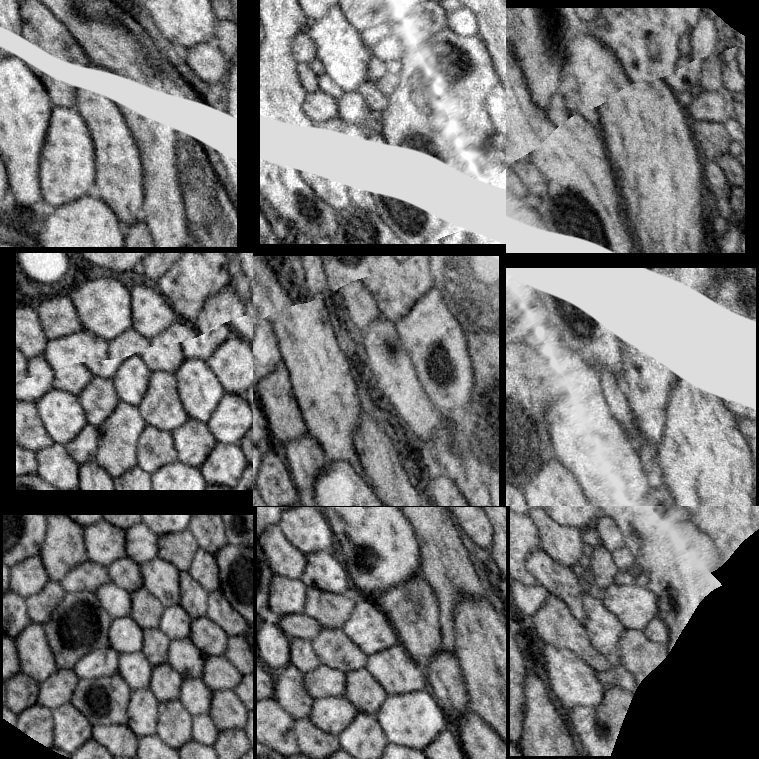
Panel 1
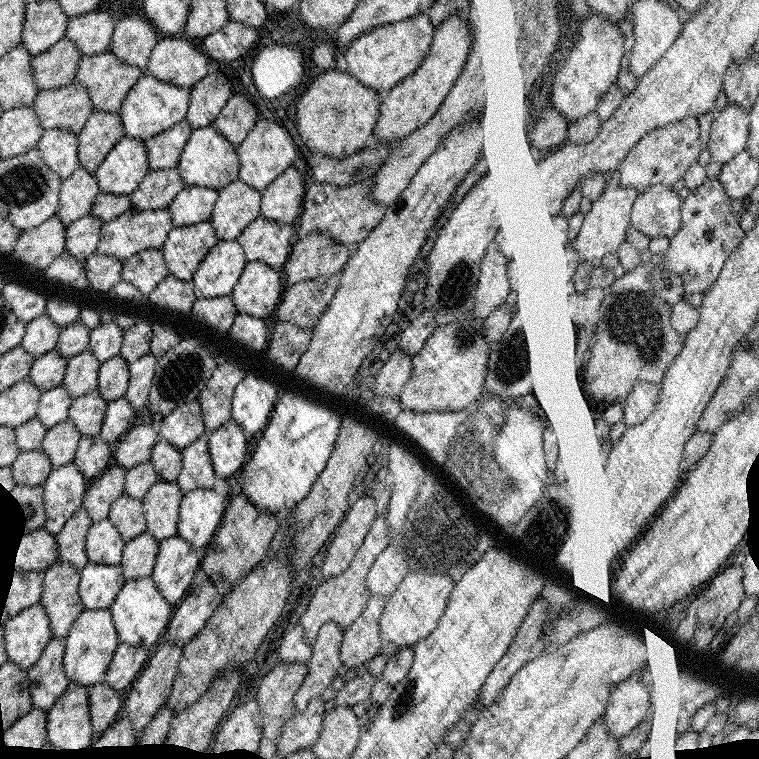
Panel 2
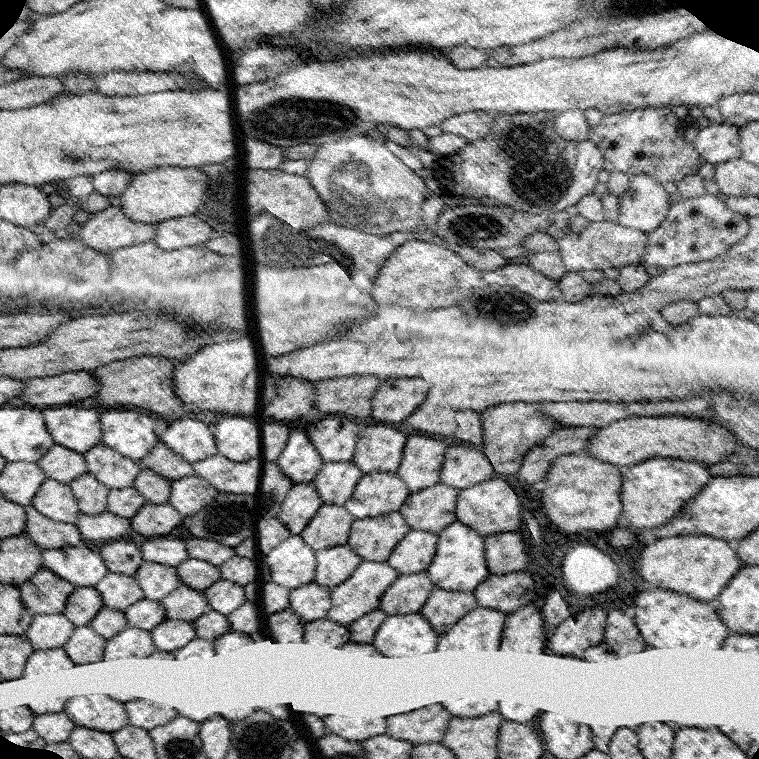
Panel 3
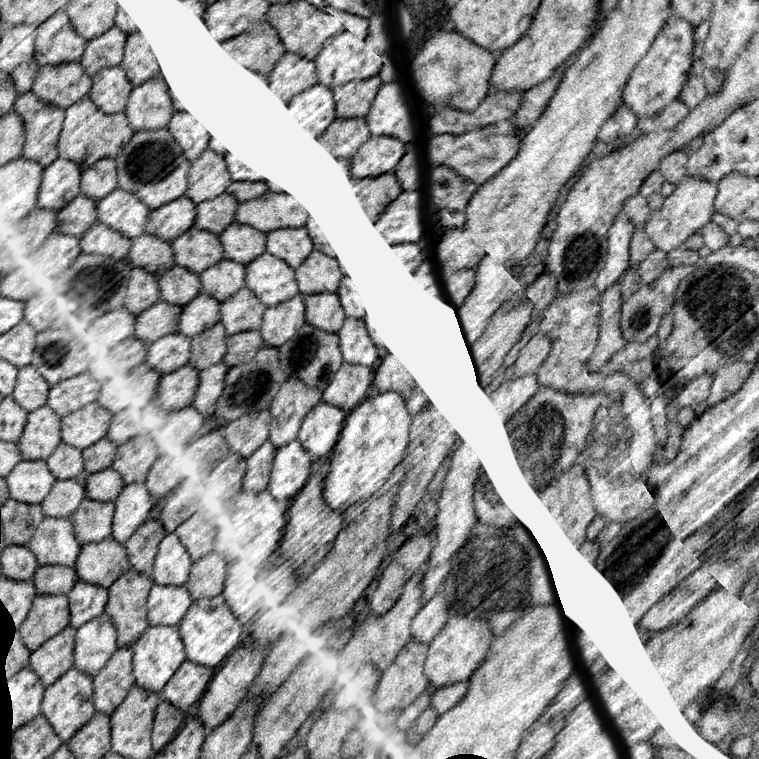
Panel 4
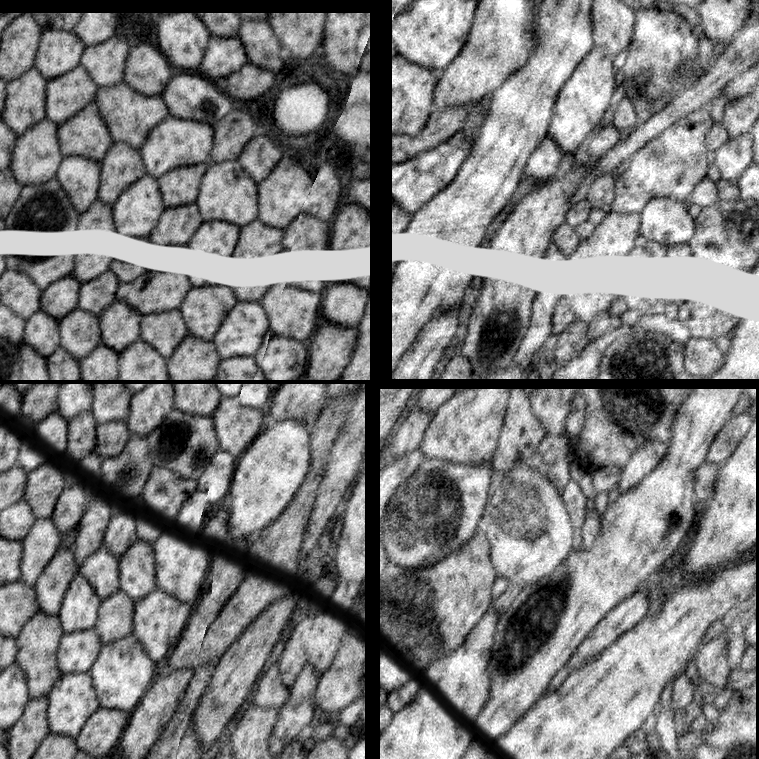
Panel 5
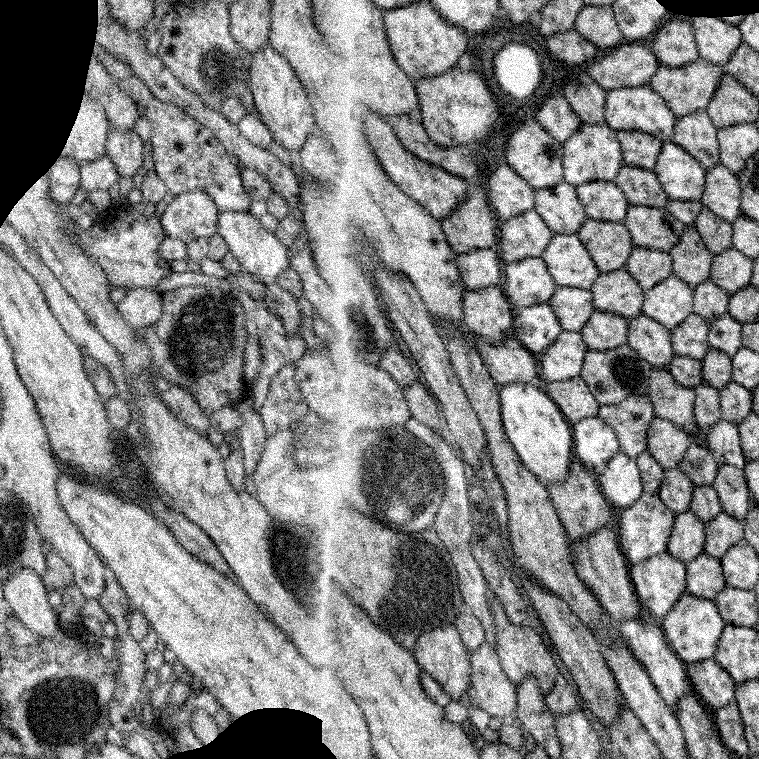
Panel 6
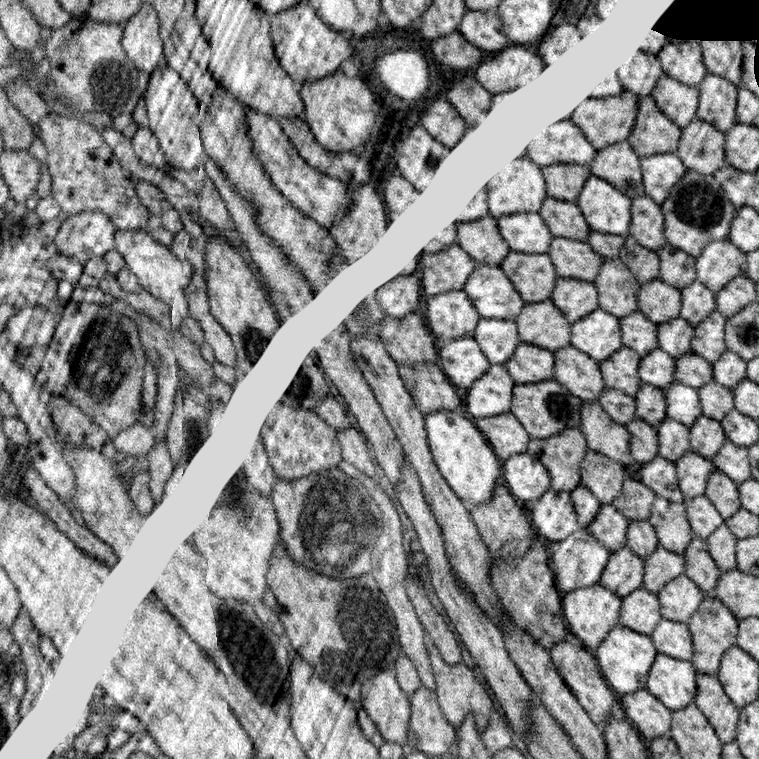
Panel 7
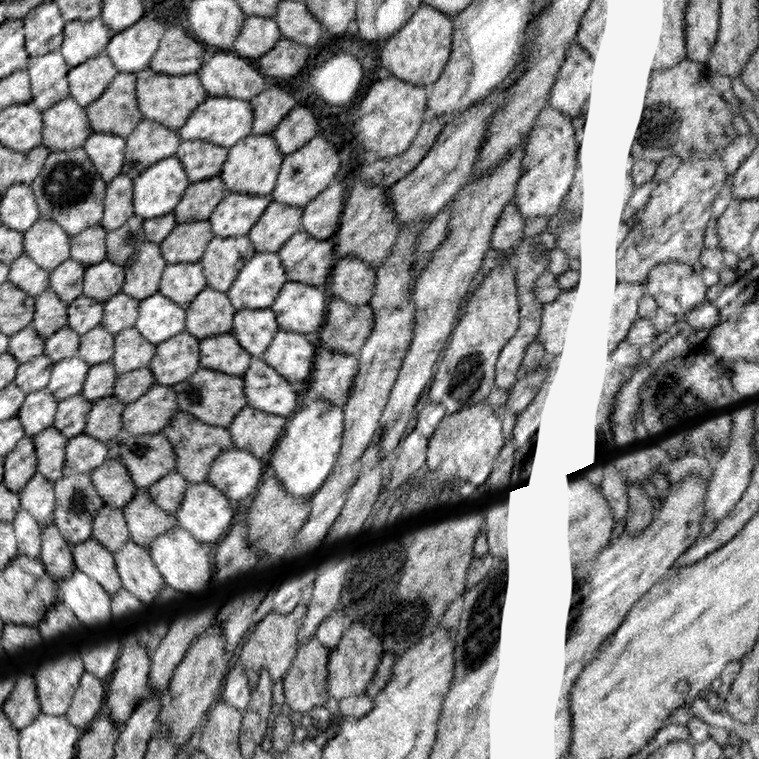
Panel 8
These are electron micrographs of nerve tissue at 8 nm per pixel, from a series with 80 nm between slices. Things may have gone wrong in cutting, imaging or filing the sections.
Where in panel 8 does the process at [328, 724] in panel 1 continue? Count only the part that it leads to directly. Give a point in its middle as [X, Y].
[87, 600]

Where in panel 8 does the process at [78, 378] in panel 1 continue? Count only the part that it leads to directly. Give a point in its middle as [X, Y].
[202, 160]

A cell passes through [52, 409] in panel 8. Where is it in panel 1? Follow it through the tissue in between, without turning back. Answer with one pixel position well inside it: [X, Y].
[184, 657]

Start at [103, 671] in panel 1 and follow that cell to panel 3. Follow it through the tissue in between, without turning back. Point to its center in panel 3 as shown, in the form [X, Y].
[214, 733]

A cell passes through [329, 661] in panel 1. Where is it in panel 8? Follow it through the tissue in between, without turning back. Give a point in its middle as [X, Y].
[140, 576]

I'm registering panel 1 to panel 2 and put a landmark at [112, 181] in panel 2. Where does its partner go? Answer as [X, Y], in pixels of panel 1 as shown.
[68, 427]

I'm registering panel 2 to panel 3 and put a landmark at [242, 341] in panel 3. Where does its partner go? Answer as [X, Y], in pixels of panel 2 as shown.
[326, 456]

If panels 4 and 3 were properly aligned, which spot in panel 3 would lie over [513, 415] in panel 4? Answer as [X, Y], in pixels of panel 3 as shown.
[302, 266]

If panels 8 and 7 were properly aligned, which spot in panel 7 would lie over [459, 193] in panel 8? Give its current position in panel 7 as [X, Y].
[260, 184]

